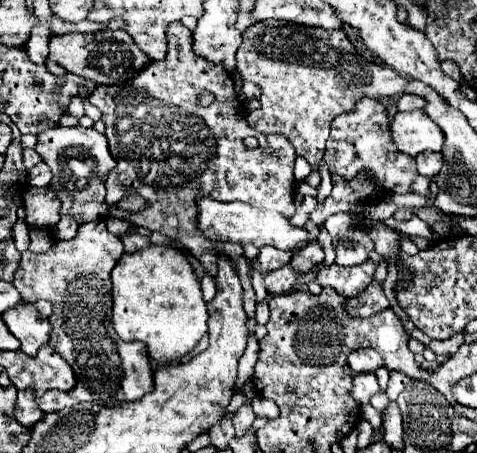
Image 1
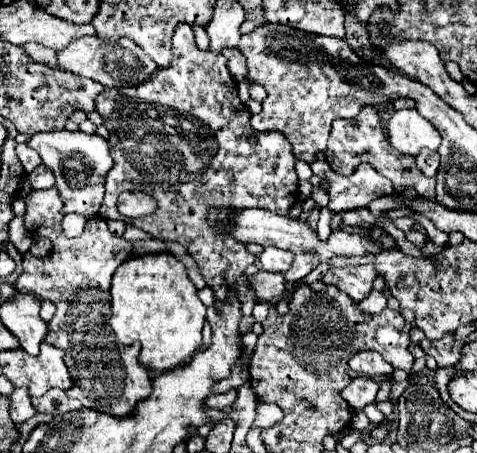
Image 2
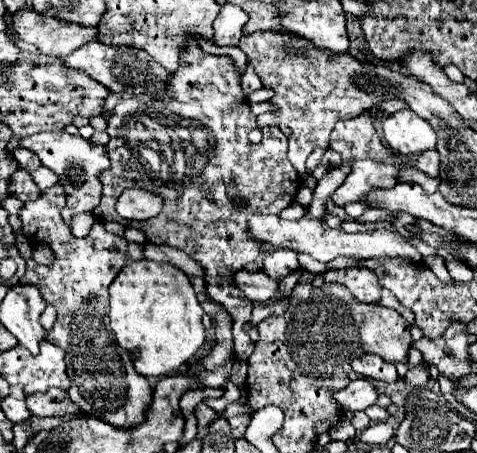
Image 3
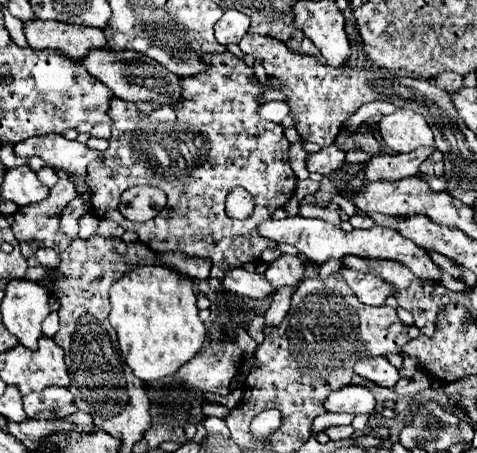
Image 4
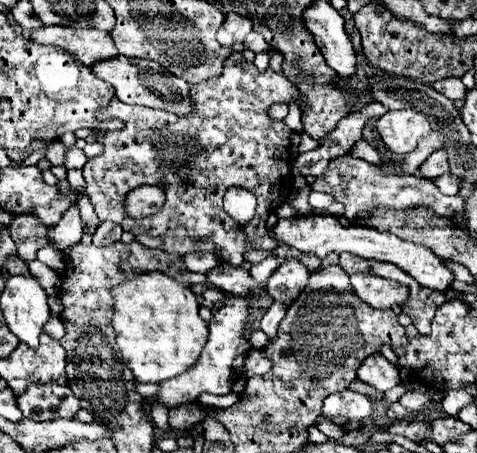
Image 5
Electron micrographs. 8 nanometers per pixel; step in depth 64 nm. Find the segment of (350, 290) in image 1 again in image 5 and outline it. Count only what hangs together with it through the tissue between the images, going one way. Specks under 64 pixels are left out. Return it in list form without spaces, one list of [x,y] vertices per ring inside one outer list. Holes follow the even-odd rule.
[[[354,274],[350,276],[354,292],[372,308],[394,308],[394,306],[404,306],[408,300],[408,286],[386,280],[380,276],[372,274]]]

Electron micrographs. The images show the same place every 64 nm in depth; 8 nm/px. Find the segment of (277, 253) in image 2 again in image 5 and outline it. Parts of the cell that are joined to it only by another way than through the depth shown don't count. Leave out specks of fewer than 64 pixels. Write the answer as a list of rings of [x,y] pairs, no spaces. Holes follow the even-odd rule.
[[[294,258],[282,264],[268,280],[266,292],[272,296],[274,302],[290,306],[298,294],[308,286],[308,270]]]

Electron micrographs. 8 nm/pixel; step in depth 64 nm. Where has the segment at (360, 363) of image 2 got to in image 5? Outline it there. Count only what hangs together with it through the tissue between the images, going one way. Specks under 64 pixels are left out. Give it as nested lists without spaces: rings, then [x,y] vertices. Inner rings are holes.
[[[382,354],[368,356],[362,362],[362,366],[358,370],[358,380],[370,384],[378,392],[386,392],[402,382],[398,368],[394,364],[390,364]]]

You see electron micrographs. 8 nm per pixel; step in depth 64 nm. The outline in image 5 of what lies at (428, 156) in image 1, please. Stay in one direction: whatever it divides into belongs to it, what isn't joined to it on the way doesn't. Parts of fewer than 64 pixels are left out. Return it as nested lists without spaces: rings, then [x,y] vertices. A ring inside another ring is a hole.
[[[436,150],[432,156],[428,156],[428,160],[420,166],[420,176],[434,180],[442,174],[448,172],[448,156],[444,150]]]

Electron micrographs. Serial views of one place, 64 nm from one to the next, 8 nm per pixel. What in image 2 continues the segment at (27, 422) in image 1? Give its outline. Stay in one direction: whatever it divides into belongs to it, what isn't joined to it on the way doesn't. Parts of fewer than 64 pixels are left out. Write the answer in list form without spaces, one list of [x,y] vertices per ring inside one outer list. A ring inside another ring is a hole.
[[[14,388],[14,392],[10,394],[10,416],[16,424],[26,422],[28,418],[32,418],[36,414],[36,410],[30,404],[30,396],[28,396],[28,388]]]

